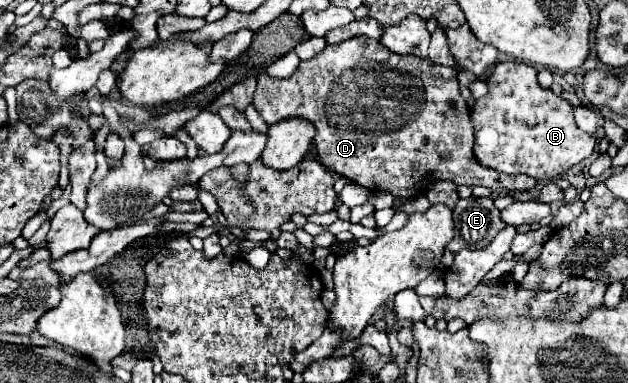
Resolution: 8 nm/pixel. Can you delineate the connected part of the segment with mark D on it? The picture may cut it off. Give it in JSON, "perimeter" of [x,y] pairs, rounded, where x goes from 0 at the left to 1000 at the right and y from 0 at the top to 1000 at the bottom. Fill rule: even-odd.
{"perimeter":[[[564,97],[538,117],[522,117],[500,154],[481,159],[471,191],[459,206],[433,206],[417,191],[404,238],[404,279],[424,326],[452,311],[478,305],[503,332],[497,363],[510,426],[583,488],[589,504],[615,499],[634,520],[666,514],[691,473],[720,473],[726,483],[771,483],[783,499],[847,499],[857,473],[838,457],[803,457],[777,436],[764,436],[752,405],[755,332],[748,321],[748,285],[729,238],[726,180],[691,170],[685,154],[659,144],[631,144],[608,123],[602,102]]]}

